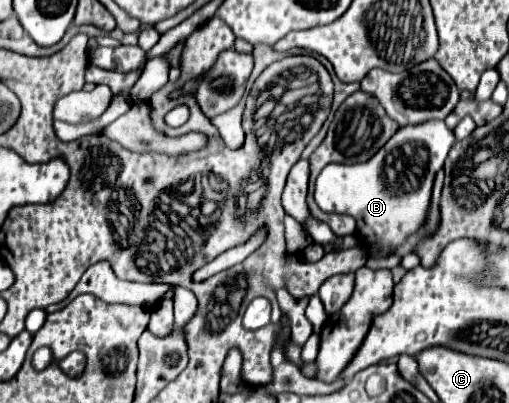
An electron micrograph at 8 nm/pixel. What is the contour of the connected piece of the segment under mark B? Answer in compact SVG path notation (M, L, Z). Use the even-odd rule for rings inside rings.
M442 120L404 126L370 160L358 164L328 164L316 178L314 200L326 213L354 217L359 223L356 235L368 248L378 246L372 258L388 258L426 224L434 176L444 166L454 142L454 132L450 132Z

